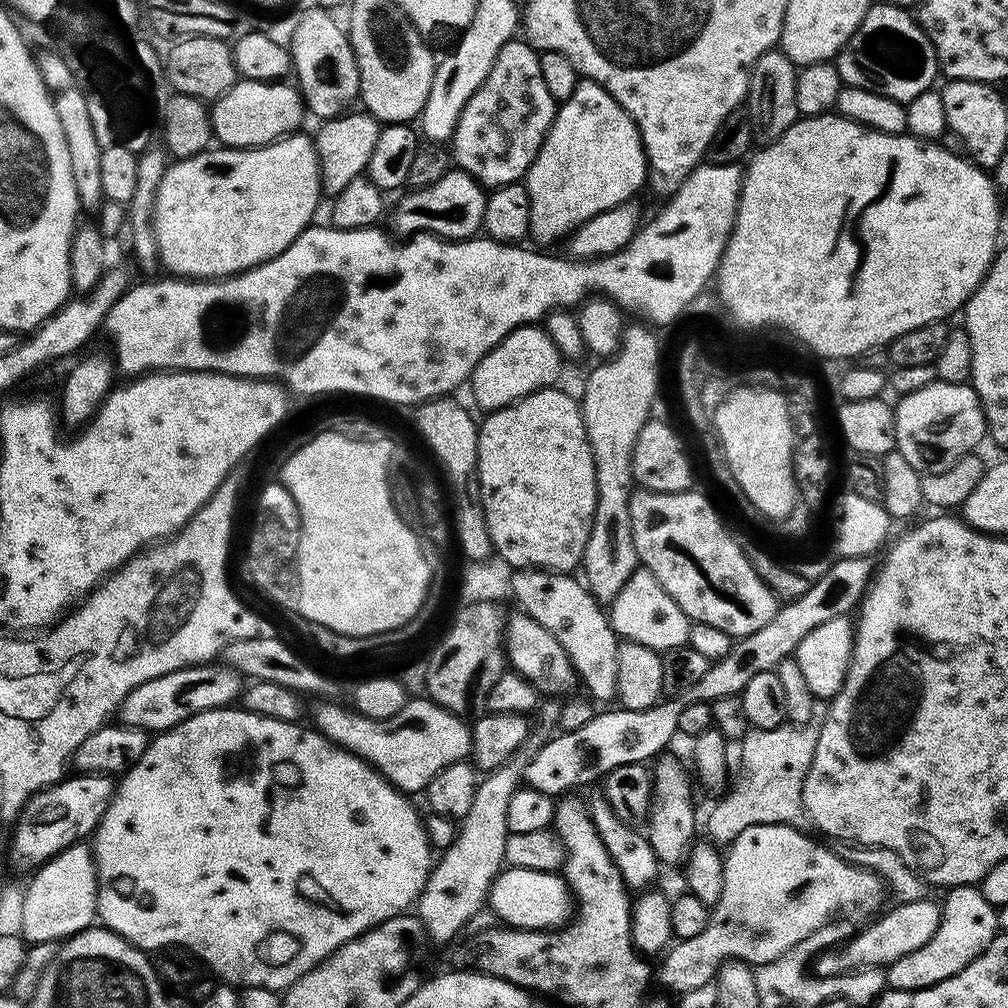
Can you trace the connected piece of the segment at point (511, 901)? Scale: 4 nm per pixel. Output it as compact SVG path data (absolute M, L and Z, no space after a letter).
M505 867L488 889L487 907L497 916L497 921L510 928L555 930L567 923L574 912L574 897L568 891L563 875L556 872L539 872L525 868Z

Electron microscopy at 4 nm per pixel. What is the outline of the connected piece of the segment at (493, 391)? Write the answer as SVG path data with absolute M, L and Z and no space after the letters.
M540 326L515 328L494 350L490 350L480 359L472 371L470 385L476 404L483 410L504 408L507 404L520 400L531 392L541 388L550 388L560 376L562 357L558 346L548 337Z

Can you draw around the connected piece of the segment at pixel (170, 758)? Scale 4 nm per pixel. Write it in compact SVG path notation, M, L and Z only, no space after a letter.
M236 706L227 708L211 708L205 712L194 714L190 718L183 720L178 726L170 730L153 735L148 741L148 749L140 758L134 761L130 767L119 777L115 785L112 800L106 806L106 810L100 818L100 823L96 825L94 835L90 840L90 851L96 869L96 915L99 923L117 932L124 940L129 940L141 950L148 948L168 948L171 944L177 944L181 949L187 945L207 953L218 966L220 973L226 974L225 985L235 986L240 990L263 990L266 992L283 993L285 990L296 984L312 968L317 968L322 961L332 952L337 950L346 942L358 938L363 932L369 932L374 926L389 920L391 916L401 915L405 910L417 903L420 899L420 892L424 889L424 884L428 880L428 874L434 867L434 848L428 840L428 831L425 828L425 821L422 816L416 813L416 808L411 804L409 797L405 793L389 784L388 779L381 776L376 769L371 768L362 758L353 756L351 752L340 748L333 740L327 740L321 732L317 732L315 727L303 728L303 723L278 722L274 718L262 718L253 712L245 712Z

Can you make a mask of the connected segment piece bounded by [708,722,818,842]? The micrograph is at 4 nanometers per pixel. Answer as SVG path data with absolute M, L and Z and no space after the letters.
M812 722L803 726L748 730L744 736L744 745L740 748L744 777L736 792L718 801L708 816L708 832L713 836L713 841L731 842L738 838L738 834L742 834L742 830L759 824L800 826L805 823L802 786L814 758L817 731L817 725Z

